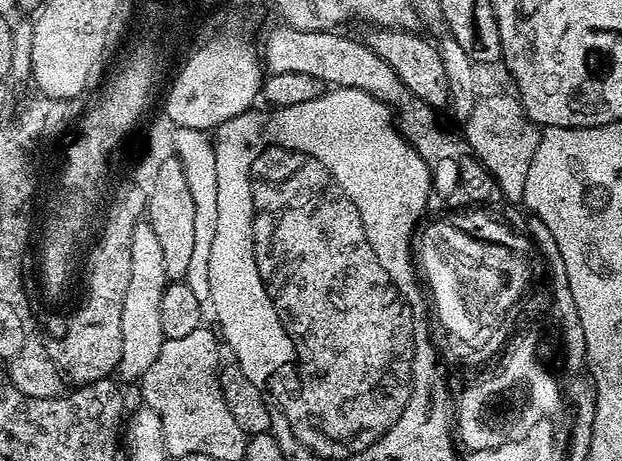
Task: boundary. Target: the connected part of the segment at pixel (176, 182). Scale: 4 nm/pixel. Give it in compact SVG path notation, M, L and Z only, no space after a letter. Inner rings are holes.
M166 166L159 171L159 177L150 185L146 223L151 225L153 234L157 234L157 242L161 242L161 254L165 258L165 274L168 281L182 281L185 274L192 271L189 262L193 259L193 230L195 207L193 194L189 194L189 186L185 182L185 174L178 166Z

